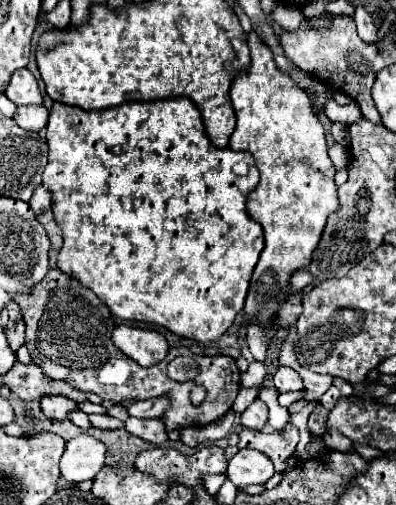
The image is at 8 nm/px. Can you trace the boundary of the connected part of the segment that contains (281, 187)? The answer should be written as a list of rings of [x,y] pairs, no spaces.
[[[249,33],[251,67],[237,77],[231,85],[231,101],[237,117],[235,131],[229,139],[233,151],[249,151],[261,173],[261,181],[253,195],[247,197],[247,213],[261,223],[265,231],[265,249],[253,271],[253,279],[247,291],[243,307],[243,327],[239,333],[241,355],[255,363],[247,345],[247,327],[259,325],[271,331],[267,351],[275,349],[277,329],[273,329],[277,309],[287,301],[289,279],[295,271],[307,269],[317,249],[323,229],[331,213],[339,211],[337,185],[333,181],[335,167],[329,159],[325,129],[319,123],[309,97],[299,91],[297,83],[283,75],[273,61],[271,49],[255,35]]]

